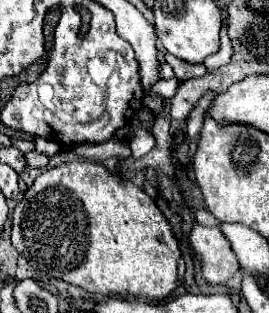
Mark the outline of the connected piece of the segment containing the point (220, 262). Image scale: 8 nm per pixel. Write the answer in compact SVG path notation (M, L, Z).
M194 224L188 242L200 262L200 272L206 282L220 284L238 272L236 256L218 226Z

